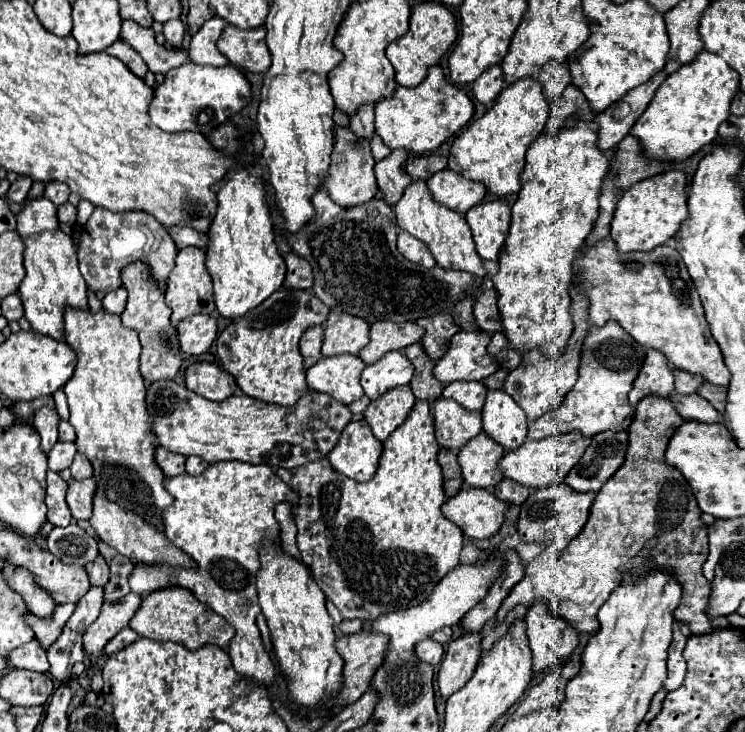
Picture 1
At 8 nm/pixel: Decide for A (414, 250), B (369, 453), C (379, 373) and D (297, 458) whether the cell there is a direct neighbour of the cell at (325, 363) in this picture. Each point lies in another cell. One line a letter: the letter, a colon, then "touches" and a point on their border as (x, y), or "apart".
A: apart
B: apart
C: touches (360, 380)
D: touches (329, 395)

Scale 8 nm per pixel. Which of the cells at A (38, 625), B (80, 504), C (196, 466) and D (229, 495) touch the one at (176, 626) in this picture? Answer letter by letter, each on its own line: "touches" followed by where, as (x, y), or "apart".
A: apart
B: apart
C: apart
D: touches (218, 614)

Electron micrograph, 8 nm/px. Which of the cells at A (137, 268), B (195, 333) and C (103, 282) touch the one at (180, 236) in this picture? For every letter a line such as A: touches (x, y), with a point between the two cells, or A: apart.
A: apart
B: apart
C: touches (172, 238)

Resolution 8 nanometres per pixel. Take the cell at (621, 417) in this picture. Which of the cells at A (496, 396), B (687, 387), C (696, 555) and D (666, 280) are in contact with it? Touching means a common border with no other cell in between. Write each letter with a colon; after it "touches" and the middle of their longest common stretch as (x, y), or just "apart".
A: touches (527, 430)
B: apart
C: touches (632, 421)
D: touches (623, 329)

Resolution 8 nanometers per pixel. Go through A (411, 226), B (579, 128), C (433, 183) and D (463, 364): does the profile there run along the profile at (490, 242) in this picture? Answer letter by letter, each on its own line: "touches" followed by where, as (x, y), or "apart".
A: touches (473, 238)
B: touches (507, 233)
C: touches (472, 207)
D: apart

